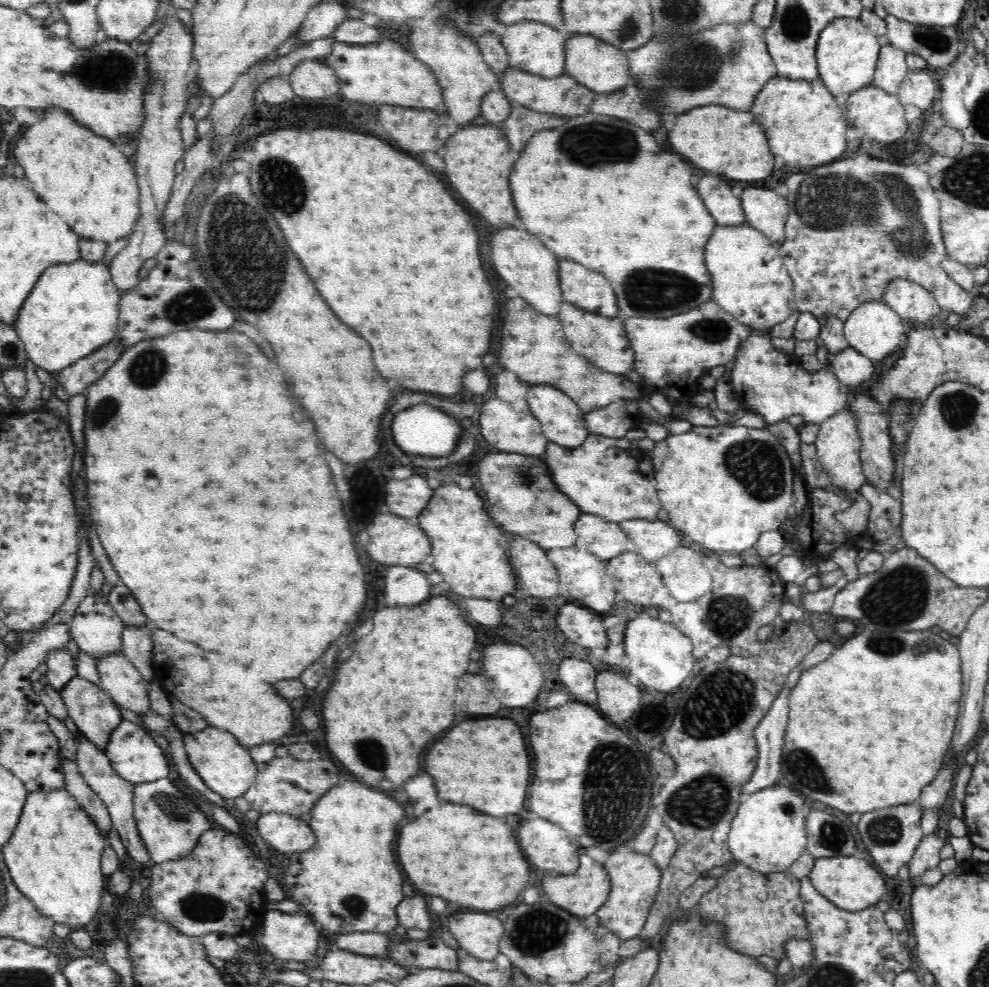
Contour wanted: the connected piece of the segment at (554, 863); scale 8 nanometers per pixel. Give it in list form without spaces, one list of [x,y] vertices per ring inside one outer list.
[[[536,817],[518,828],[518,844],[530,864],[553,874],[576,872],[579,844],[559,825]]]

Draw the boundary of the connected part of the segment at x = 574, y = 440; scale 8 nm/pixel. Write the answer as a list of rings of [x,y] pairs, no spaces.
[[[549,384],[529,385],[525,396],[529,410],[539,420],[542,434],[564,448],[577,448],[589,434],[585,423],[585,412],[565,392]]]

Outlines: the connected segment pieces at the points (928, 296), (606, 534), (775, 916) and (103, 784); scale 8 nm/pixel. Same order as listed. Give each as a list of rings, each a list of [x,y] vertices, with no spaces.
[[[900,277],[891,280],[885,286],[883,301],[908,324],[914,322],[928,323],[934,317],[945,316],[946,314],[946,311],[940,308],[931,292],[922,288],[920,284],[914,284],[912,281]]]
[[[582,513],[573,524],[578,546],[607,562],[624,551],[630,543],[619,525],[600,516]]]
[[[736,862],[732,870],[718,878],[716,886],[701,896],[696,907],[702,916],[722,921],[731,949],[754,958],[766,955],[781,960],[786,958],[785,947],[791,939],[808,939],[811,934],[799,886],[799,879],[789,870],[764,874]]]
[[[80,732],[80,738],[75,740],[77,746],[76,760],[78,770],[84,777],[87,785],[100,797],[100,800],[106,805],[111,818],[113,828],[135,862],[148,862],[149,852],[146,843],[142,840],[137,824],[133,815],[133,784],[116,773],[112,767],[112,761],[106,756],[103,749],[96,747],[91,740],[84,737]]]

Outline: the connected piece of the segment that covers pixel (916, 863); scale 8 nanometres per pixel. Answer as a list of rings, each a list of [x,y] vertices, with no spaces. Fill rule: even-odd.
[[[923,835],[908,862],[910,880],[920,880],[920,876],[928,868],[938,866],[943,844],[944,841],[940,840],[938,836]]]

